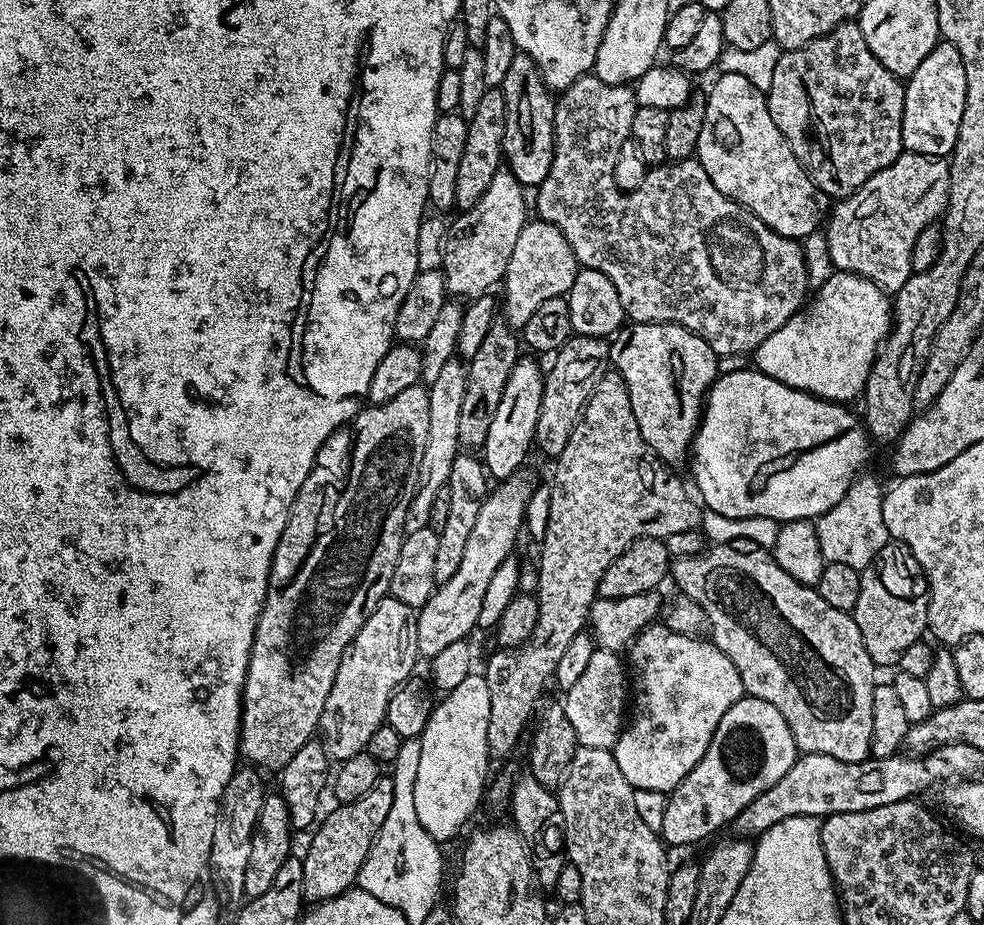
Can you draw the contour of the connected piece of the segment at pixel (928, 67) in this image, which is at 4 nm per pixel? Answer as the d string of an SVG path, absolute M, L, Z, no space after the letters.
M941 42L934 46L934 50L930 50L930 54L926 54L926 59L918 66L918 70L914 70L912 76L907 77L904 84L904 113L902 114L902 142L907 151L914 154L922 154L923 156L935 156L937 158L948 158L952 155L955 148L955 142L958 141L958 130L962 125L962 112L966 109L966 73L962 62L962 55L955 49L954 45Z

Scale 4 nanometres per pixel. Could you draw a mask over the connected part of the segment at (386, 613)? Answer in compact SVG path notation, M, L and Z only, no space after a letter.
M390 594L383 596L344 653L320 715L318 736L333 761L354 758L367 749L370 734L385 723L386 706L390 706L394 690L417 671L416 660L420 659L416 612Z

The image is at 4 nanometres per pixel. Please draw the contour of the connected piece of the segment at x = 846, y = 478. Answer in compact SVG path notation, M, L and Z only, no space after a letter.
M751 367L740 368L737 372L728 372L717 375L704 402L704 411L700 417L700 426L696 430L696 436L692 440L690 449L690 465L692 464L692 476L696 479L695 491L700 491L699 499L703 507L709 512L717 512L726 518L770 518L777 522L790 520L815 521L817 517L826 514L832 507L837 506L846 494L856 477L865 471L864 463L868 460L868 444L870 437L859 415L852 416L851 407L837 406L831 400L818 400L809 392L797 392L790 390L784 384L777 384Z

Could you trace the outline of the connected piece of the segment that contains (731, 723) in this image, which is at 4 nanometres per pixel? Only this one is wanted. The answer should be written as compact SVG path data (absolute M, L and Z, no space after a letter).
M744 695L722 714L722 722L718 722L706 754L667 797L662 826L658 829L663 843L696 844L714 835L723 824L731 825L739 812L750 806L762 790L770 790L797 759L794 734L790 734L786 718L770 702Z

